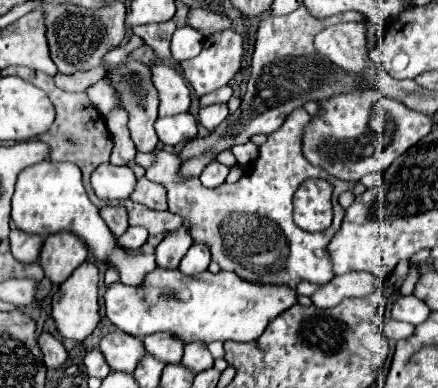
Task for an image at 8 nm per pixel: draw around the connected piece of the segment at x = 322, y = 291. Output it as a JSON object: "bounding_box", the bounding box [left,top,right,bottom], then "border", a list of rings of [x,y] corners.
{"bounding_box":[310,272,378,308],"border":[[[348,272],[342,276],[334,276],[332,282],[320,286],[310,298],[320,308],[332,308],[344,298],[350,296],[370,296],[378,290],[378,280],[370,276],[370,272]]]}

